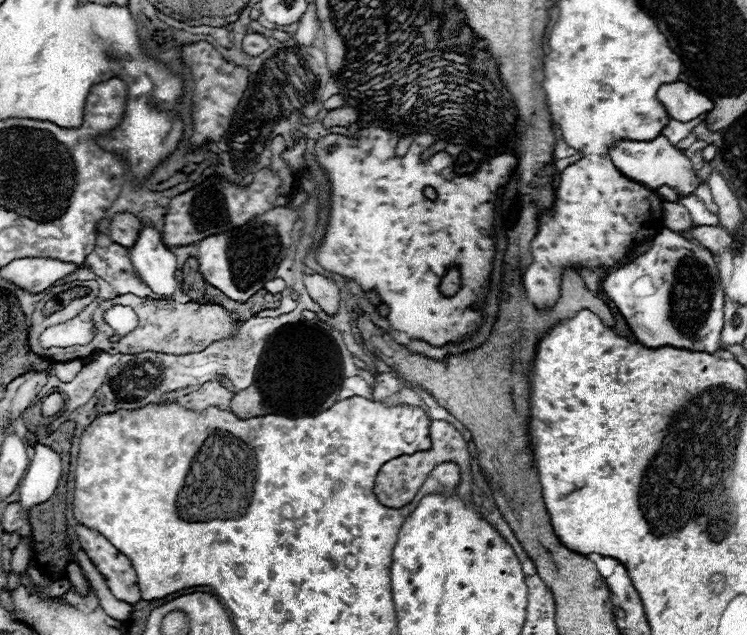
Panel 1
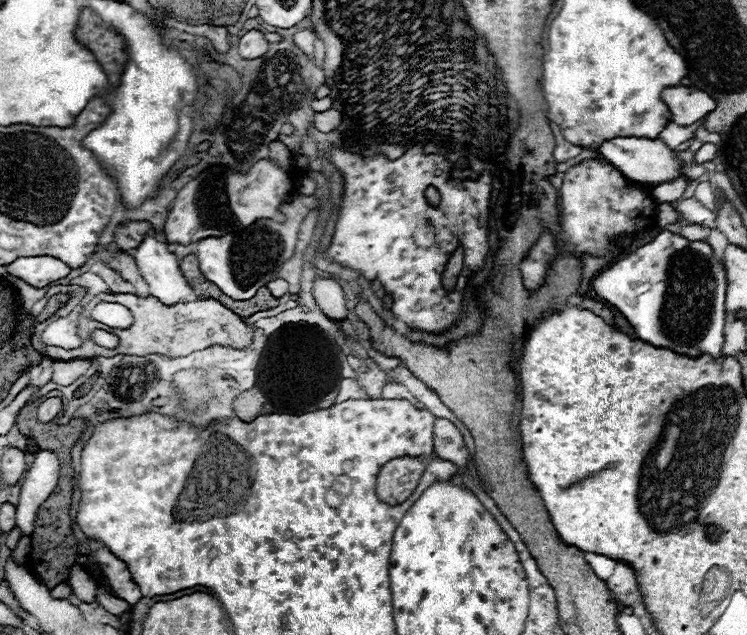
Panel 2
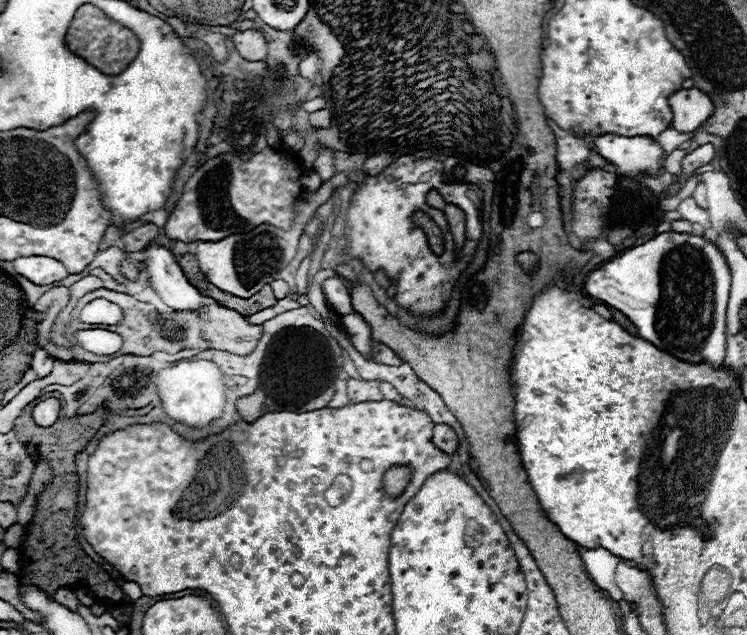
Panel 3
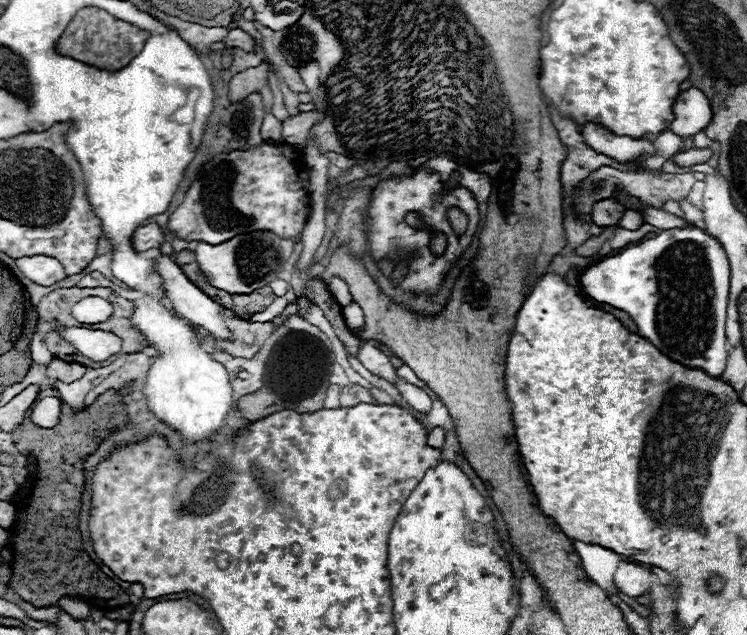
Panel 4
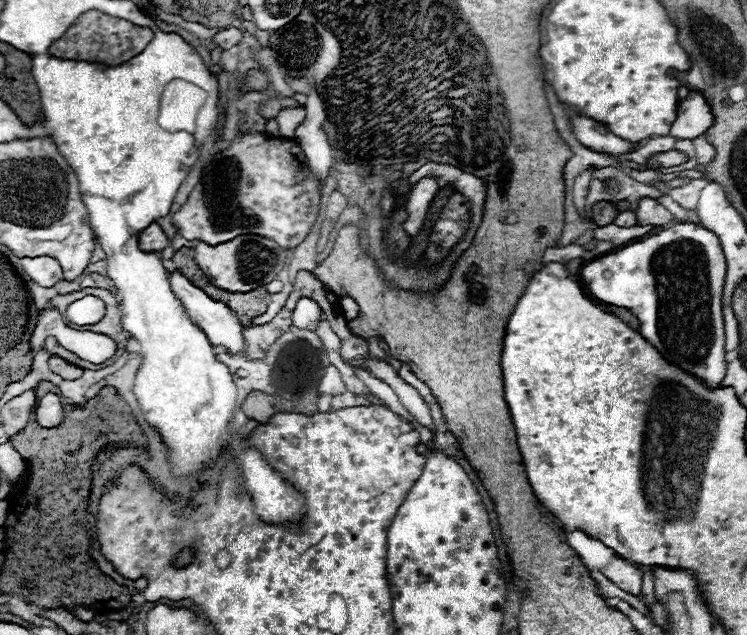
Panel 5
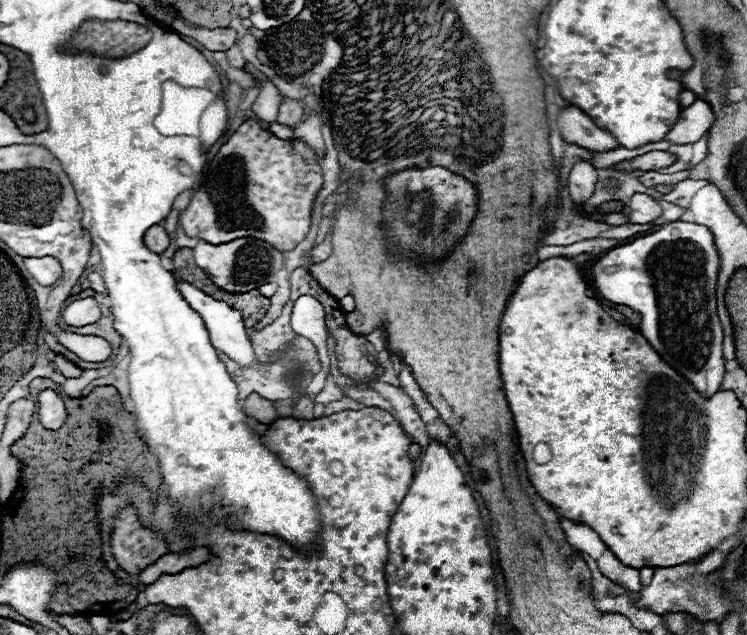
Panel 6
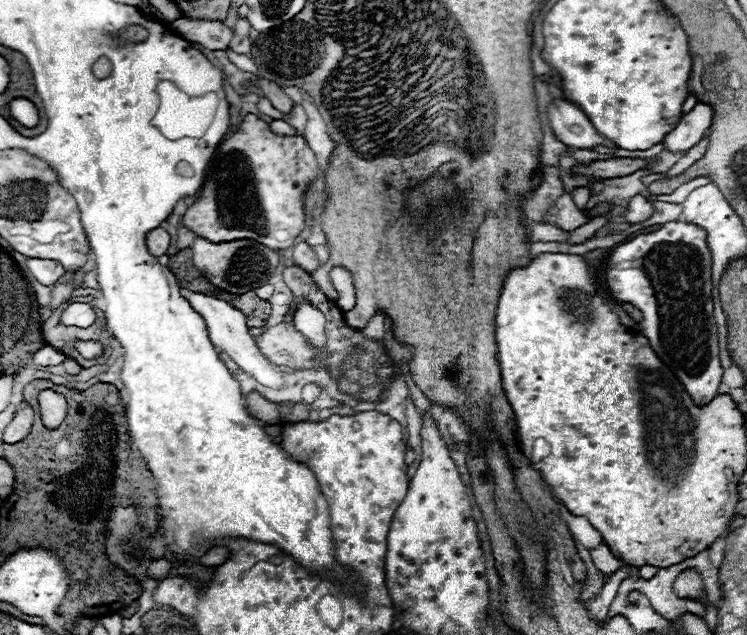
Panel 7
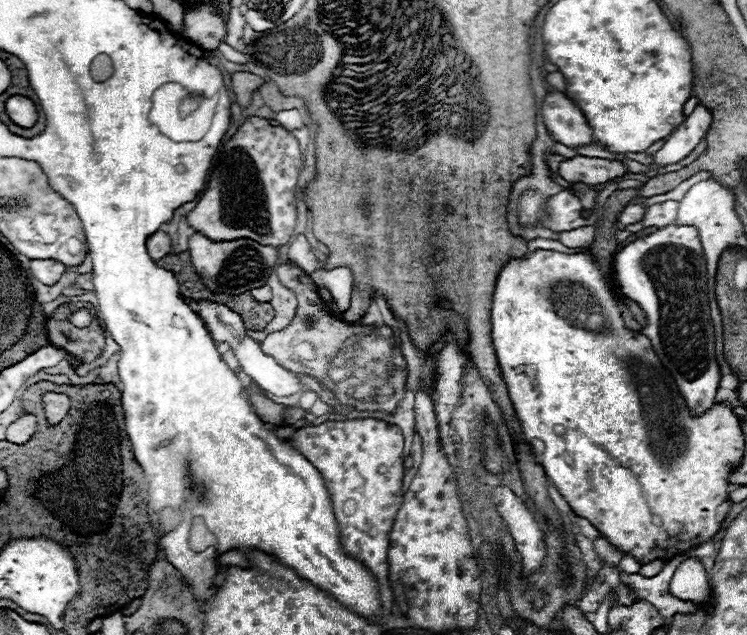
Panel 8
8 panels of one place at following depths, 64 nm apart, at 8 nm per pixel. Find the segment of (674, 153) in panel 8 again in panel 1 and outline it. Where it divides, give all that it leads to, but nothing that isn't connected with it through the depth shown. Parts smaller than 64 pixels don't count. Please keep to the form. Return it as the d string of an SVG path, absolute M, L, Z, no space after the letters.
M682 80L662 84L656 92L656 98L664 104L670 118L680 122L690 122L696 116L710 112L714 108L714 102L710 98L702 96Z

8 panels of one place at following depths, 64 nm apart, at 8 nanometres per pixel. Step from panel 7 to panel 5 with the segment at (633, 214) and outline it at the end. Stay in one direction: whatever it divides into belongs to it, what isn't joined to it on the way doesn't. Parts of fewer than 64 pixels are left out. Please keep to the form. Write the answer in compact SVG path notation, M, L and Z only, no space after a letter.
M644 198L644 200L638 202L636 216L638 216L638 224L642 224L642 226L644 224L654 224L654 226L668 228L668 226L672 226L672 224L678 222L678 220L674 220L674 216L664 206L660 206L652 198Z

